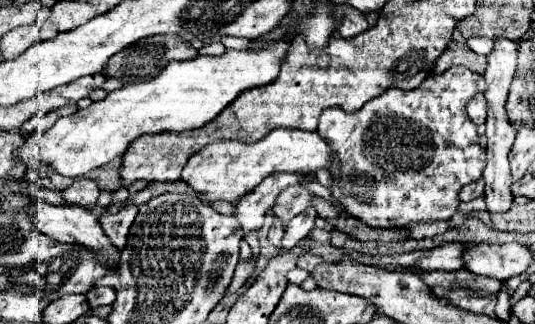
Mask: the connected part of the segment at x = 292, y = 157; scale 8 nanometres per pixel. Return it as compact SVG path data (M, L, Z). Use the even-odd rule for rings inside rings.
M277 127L263 141L253 145L237 141L215 141L199 149L183 167L181 181L187 183L195 193L203 195L207 203L227 201L237 203L269 175L273 173L301 173L315 175L319 169L329 169L333 161L331 147L319 137L319 133L303 133L301 129Z

